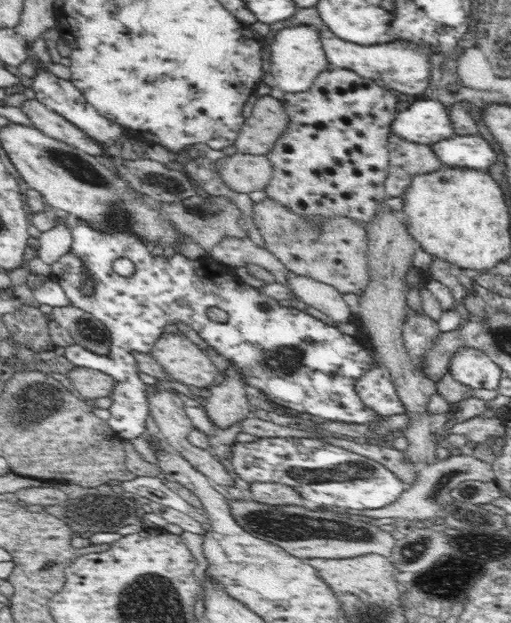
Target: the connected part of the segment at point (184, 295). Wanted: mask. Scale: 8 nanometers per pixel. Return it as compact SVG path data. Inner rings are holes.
M110 214L109 217L109 226L111 228L108 231L96 231L94 227L90 227L82 221L82 219L78 219L78 226L74 226L71 230L71 234L73 237L73 244L70 247L70 250L58 258L56 262L54 262L52 266L52 278L55 280L63 289L66 294L66 297L70 300L72 306L80 308L84 310L86 313L89 313L92 317L96 317L100 322L103 322L106 325L106 328L109 329L110 333L110 350L107 355L100 355L98 353L92 352L80 344L72 344L70 346L65 347L64 356L72 363L75 364L76 367L84 367L89 369L94 369L103 373L106 373L114 379L116 379L116 384L114 384L114 390L112 390L112 394L110 394L110 398L112 399L112 404L109 408L111 412L110 418L107 420L107 424L110 425L110 428L114 429L120 437L126 440L134 440L134 438L138 438L140 434L144 434L146 432L145 428L145 420L149 414L148 410L148 399L146 399L146 384L138 377L138 363L136 363L136 359L134 359L134 355L132 352L141 352L142 354L149 354L154 346L154 343L160 338L160 335L164 333L164 326L166 324L172 324L176 322L185 322L196 330L199 335L207 342L209 346L212 346L214 350L216 350L219 354L224 355L227 360L230 360L230 365L234 365L236 369L240 369L242 373L244 373L244 379L246 379L246 384L257 388L259 391L263 392L267 398L267 400L272 401L272 404L275 406L279 406L280 408L286 407L287 409L292 409L298 412L308 412L308 416L322 418L322 420L334 420L334 422L348 422L352 424L368 424L375 423L376 421L381 421L384 419L382 416L378 416L373 410L368 410L366 405L361 401L361 398L358 396L358 393L355 391L354 383L356 382L358 377L361 377L368 369L371 369L374 365L378 365L378 359L373 358L372 351L368 348L365 348L365 345L362 345L360 342L357 342L355 337L346 335L342 333L339 329L337 329L334 325L326 324L321 320L318 320L316 316L308 315L305 311L296 310L296 308L289 307L285 308L279 305L278 300L274 300L272 298L268 298L262 295L259 292L258 288L251 287L246 283L239 280L232 268L228 268L223 264L215 262L211 260L209 257L204 256L201 258L197 258L192 260L190 258L184 257L184 255L176 252L171 257L164 256L154 256L149 251L150 246L144 245L130 229L130 219L128 219L125 214ZM117 258L128 258L128 260L134 263L134 276L130 276L130 278L124 278L123 276L118 276L113 271L113 262ZM82 274L89 274L91 278L93 278L93 291L90 296L82 291ZM209 308L219 308L224 312L228 313L227 322L216 322L211 320L208 317L208 309Z

